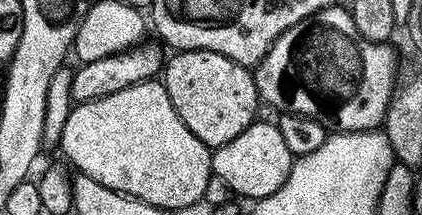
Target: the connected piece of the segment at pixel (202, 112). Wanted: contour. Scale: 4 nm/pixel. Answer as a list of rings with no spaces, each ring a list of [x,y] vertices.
[[[196,48],[190,52],[174,51],[166,59],[163,83],[167,90],[167,98],[171,98],[171,106],[175,106],[175,110],[181,121],[187,126],[187,130],[191,130],[191,134],[195,134],[195,138],[199,138],[199,142],[203,142],[211,150],[231,142],[231,138],[243,134],[243,130],[247,130],[247,126],[258,119],[259,97],[252,71],[218,52],[202,48]]]

